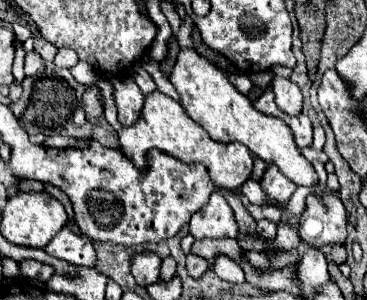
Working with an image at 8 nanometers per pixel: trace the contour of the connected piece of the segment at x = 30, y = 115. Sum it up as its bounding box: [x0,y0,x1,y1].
[22,76,78,132]

